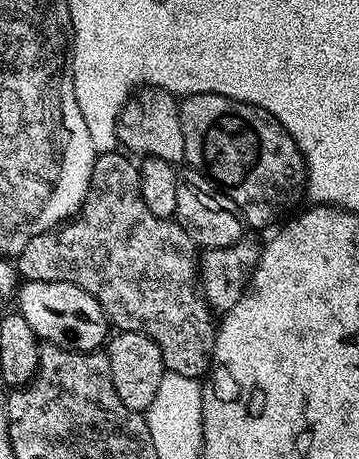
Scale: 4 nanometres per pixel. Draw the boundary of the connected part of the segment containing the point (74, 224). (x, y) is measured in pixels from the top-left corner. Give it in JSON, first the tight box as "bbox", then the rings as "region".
{"bbox":[17,151,217,379],"region":[[[123,151],[100,153],[96,156],[93,175],[91,176],[91,186],[87,192],[87,198],[79,208],[79,212],[70,221],[60,225],[59,228],[50,229],[41,235],[33,235],[33,239],[29,239],[29,243],[25,243],[25,247],[17,254],[17,268],[20,278],[23,281],[68,281],[85,291],[89,291],[89,295],[93,295],[93,299],[97,299],[97,303],[101,303],[103,314],[116,330],[125,333],[143,333],[149,339],[153,339],[153,343],[157,343],[157,347],[161,347],[161,359],[166,372],[196,379],[206,378],[207,371],[211,368],[211,356],[215,346],[217,317],[211,306],[203,300],[200,286],[197,284],[197,246],[191,240],[191,236],[182,229],[178,221],[169,217],[153,215],[153,211],[149,211],[149,207],[145,207],[145,199],[141,195],[139,165],[136,162],[131,162],[130,159],[132,160]]]}

